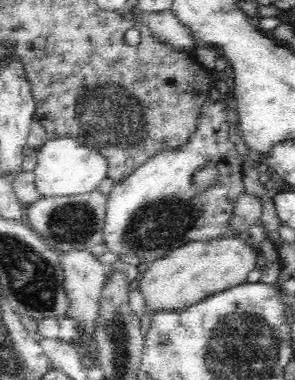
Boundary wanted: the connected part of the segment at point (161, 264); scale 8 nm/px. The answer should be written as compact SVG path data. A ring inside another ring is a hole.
M239 236L188 242L168 252L167 256L150 262L137 280L148 308L184 307L211 293L245 284L251 272L262 264L256 245L249 245Z

